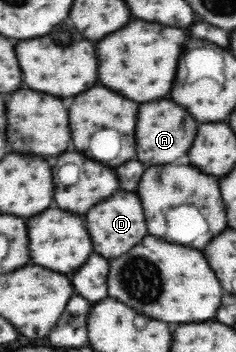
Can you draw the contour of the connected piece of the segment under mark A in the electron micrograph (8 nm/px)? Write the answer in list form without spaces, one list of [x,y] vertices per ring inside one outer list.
[[[157,100],[141,104],[137,114],[137,160],[145,164],[171,164],[185,156],[193,144],[197,132],[197,122],[175,102]]]

